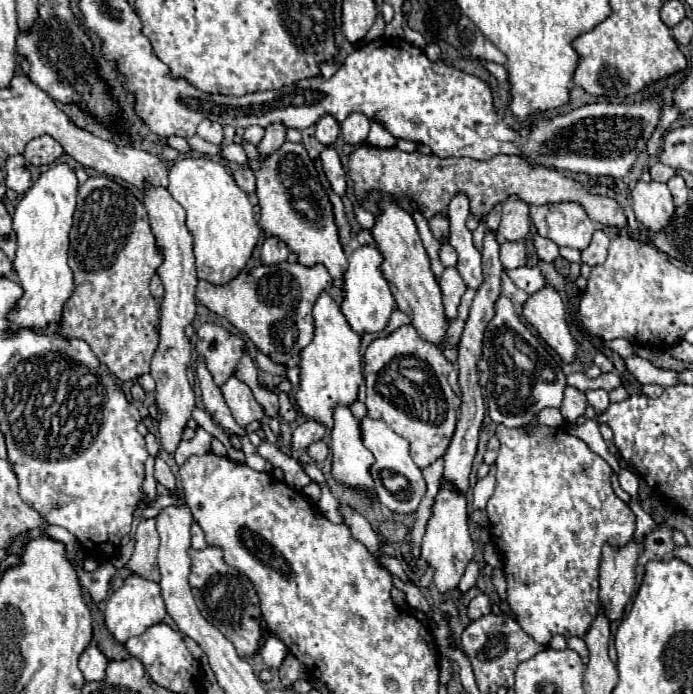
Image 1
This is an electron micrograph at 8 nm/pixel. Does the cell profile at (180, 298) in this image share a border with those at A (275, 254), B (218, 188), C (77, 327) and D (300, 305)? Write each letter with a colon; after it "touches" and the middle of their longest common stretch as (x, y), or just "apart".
A: apart
B: touches (187, 227)
C: touches (154, 235)
D: touches (195, 291)

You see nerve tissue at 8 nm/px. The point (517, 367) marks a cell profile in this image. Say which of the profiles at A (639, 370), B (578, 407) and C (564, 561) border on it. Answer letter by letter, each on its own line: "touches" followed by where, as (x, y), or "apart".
A: apart
B: touches (563, 397)
C: touches (512, 427)

